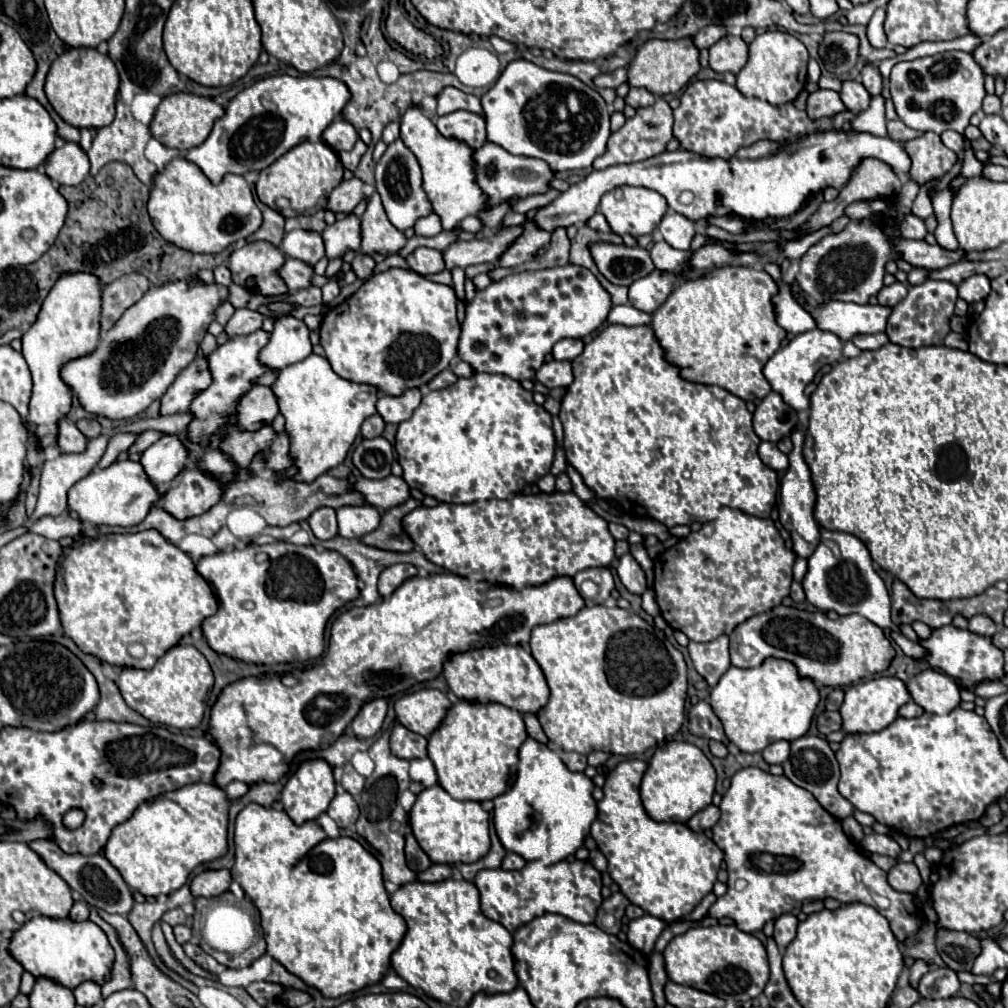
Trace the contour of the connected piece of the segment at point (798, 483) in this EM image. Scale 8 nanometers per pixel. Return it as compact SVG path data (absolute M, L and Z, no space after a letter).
M796 429L796 433L792 433L794 449L788 455L790 467L788 467L788 471L782 479L782 485L780 485L780 507L778 509L780 509L780 523L792 537L792 551L798 557L806 559L806 557L810 557L812 549L816 549L816 545L820 541L820 527L814 521L816 493L814 493L814 487L812 487L810 469L808 469L808 465L804 463L804 457L802 457L802 441L804 441L804 435L802 435L800 429Z

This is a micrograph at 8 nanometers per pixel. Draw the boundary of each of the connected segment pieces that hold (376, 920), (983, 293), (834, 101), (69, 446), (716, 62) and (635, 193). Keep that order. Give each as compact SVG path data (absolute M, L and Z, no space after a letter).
M250 803L236 817L236 863L232 867L232 879L242 885L260 911L260 925L268 945L266 953L280 961L290 973L320 989L324 997L342 997L378 983L384 977L390 969L390 955L406 933L406 921L390 907L388 893L380 877L376 877L376 897L364 897L364 877L368 877L368 869L380 869L378 859L352 837L324 837L326 833L316 821L296 825L284 809Z
M972 275L958 285L958 293L968 303L976 303L980 299L986 299L990 293L990 279L984 275Z
M818 89L814 93L810 93L808 101L806 101L806 113L810 119L822 119L822 117L834 117L836 113L844 111L844 103L840 101L840 95L836 91L828 91L828 89Z
M62 419L60 421L60 433L58 433L58 449L62 453L84 453L88 445L88 439L80 433L74 421Z
M734 35L722 37L710 47L710 69L716 73L738 73L748 61L748 45Z
M622 185L616 187L608 193L602 195L600 201L600 213L606 217L610 229L618 235L632 235L632 237L642 237L642 235L650 235L662 221L662 217L668 211L668 203L664 201L664 197L652 189L644 189L644 187L630 187L630 185Z

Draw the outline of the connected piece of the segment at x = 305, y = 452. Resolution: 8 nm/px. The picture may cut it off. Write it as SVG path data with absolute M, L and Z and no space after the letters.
M314 353L304 361L278 371L278 377L270 389L278 401L280 413L286 419L290 459L296 467L296 473L288 479L298 483L314 483L316 477L338 467L358 437L364 419L376 413L376 389L344 381L330 369L326 357Z

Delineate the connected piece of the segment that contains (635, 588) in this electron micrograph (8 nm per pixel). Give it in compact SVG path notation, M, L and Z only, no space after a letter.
M630 553L622 555L616 573L618 573L622 585L624 585L630 593L642 595L642 593L646 591L646 577L644 577L644 571L640 569L640 565L636 563L636 559L634 559Z

